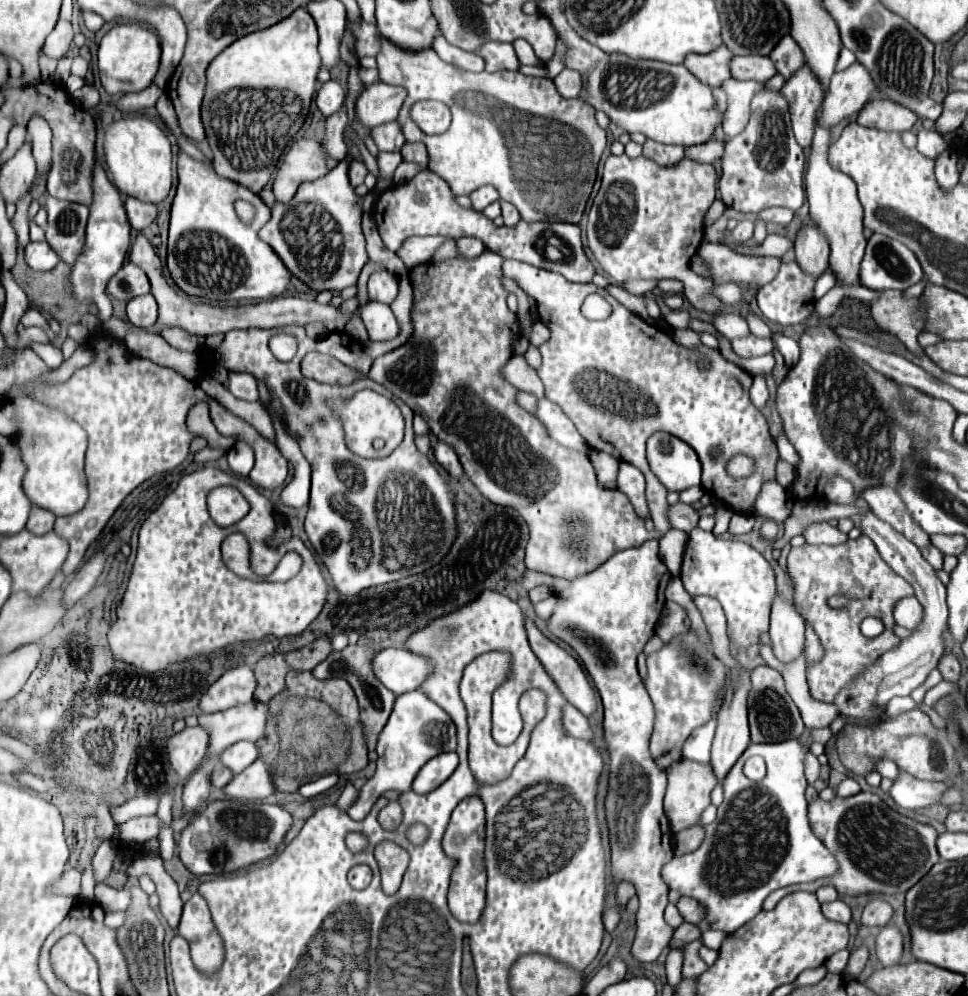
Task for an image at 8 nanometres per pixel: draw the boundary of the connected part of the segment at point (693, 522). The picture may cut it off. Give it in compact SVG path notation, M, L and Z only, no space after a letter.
M676 503L676 505L672 505L672 507L668 509L668 517L670 517L672 527L690 533L690 531L698 525L700 513L698 513L698 509L696 509L694 505L688 505L688 503Z

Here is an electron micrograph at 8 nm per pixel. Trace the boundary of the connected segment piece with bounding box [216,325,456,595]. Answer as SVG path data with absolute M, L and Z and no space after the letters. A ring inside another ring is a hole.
M302 325L234 329L226 333L224 343L216 349L216 361L228 371L246 371L262 379L272 393L276 415L300 443L300 449L312 467L312 491L304 529L318 557L326 565L336 591L340 595L356 595L362 589L398 581L406 575L416 575L434 567L444 559L446 551L450 551L450 543L454 543L456 499L428 457L424 457L414 445L412 409L368 377L362 377L348 387L328 387L314 379L306 379L300 373L300 361L310 351L336 357L344 365L360 369L364 375L372 365L362 343L348 333L334 331L328 337L310 339ZM276 333L298 337L298 353L290 363L278 361L268 349L268 339ZM366 387L396 401L406 421L404 441L390 457L384 459L362 459L354 455L346 447L340 419L326 405L332 395L354 395L358 389Z

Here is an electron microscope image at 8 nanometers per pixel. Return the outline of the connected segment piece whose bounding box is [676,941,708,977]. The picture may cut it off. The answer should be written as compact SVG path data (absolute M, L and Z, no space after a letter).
M692 941L692 943L684 943L682 947L676 947L676 949L682 949L684 953L684 969L682 969L684 977L698 977L708 969L708 965L698 955L700 947L702 947L700 941Z

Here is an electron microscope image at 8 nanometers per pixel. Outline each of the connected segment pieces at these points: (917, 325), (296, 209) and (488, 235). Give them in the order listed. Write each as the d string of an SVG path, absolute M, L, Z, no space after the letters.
M884 289L880 297L870 301L874 321L894 333L916 356L925 355L918 343L918 333L924 331L924 319L920 313L920 299L904 299L900 291Z
M340 161L326 177L302 183L292 201L276 201L272 205L272 219L258 233L260 239L280 255L292 275L296 275L316 291L342 291L344 287L356 285L360 269L368 261L366 241L360 225L360 197L354 193L346 171L348 163Z
M422 171L404 185L394 185L382 191L372 209L372 217L388 251L398 251L404 239L412 235L444 235L450 239L474 235L486 245L486 249L498 253L504 259L516 259L546 271L560 273L572 283L590 283L596 273L594 265L584 253L578 225L520 221L516 227L496 227L484 213L460 207L446 181L432 171Z

